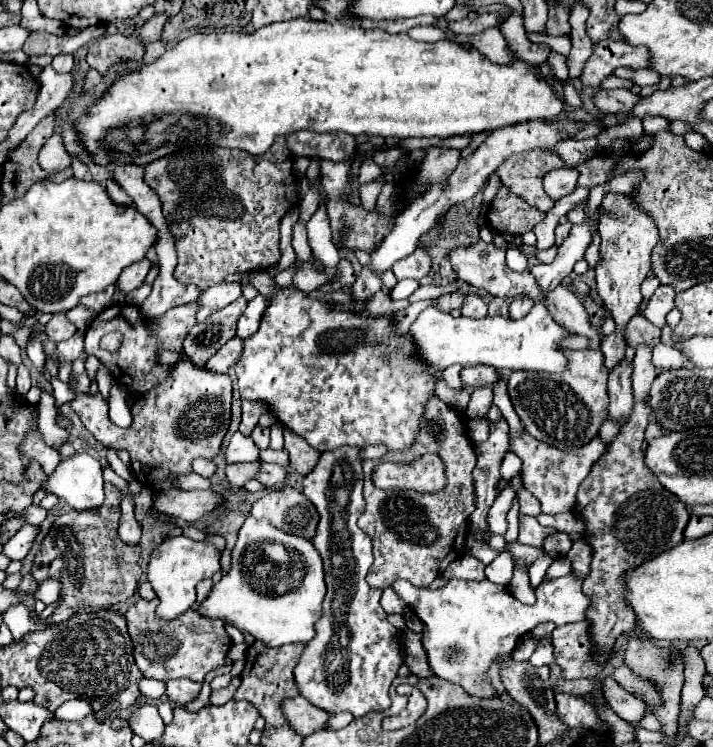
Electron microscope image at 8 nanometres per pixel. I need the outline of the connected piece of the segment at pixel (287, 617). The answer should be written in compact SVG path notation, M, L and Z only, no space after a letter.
M249 516L239 530L237 544L231 550L231 570L213 584L209 596L199 604L199 614L205 618L219 618L241 632L249 632L255 640L265 646L283 646L291 642L309 642L315 636L315 622L321 616L321 602L325 598L323 582L323 562L319 552L313 548L311 540L301 536L285 534L267 520L253 520Z

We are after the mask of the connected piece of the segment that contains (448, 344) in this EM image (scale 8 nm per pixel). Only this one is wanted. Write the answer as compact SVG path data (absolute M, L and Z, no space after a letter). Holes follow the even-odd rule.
M535 302L529 314L521 320L511 320L503 316L487 316L483 320L473 318L453 318L433 306L425 308L417 320L409 328L409 336L415 344L415 356L433 368L433 372L441 372L447 366L461 364L487 364L497 370L545 370L545 372L563 372L567 368L565 354L561 352L561 340L569 336L565 328L561 328L549 316L549 310L543 302ZM503 358L511 358L515 364L503 364Z

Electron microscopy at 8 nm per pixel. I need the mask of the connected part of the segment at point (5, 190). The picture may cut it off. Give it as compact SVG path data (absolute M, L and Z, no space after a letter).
M51 114L35 126L35 130L23 142L23 146L17 152L13 152L13 156L5 162L5 176L1 178L1 204L23 196L35 182L47 180L47 172L43 172L37 164L37 154L45 140L53 134L53 128L55 124Z

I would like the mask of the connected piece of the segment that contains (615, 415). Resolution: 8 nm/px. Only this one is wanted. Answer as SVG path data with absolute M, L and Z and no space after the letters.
M623 360L611 374L609 374L609 412L607 420L627 424L633 410L633 390L631 390L631 362Z

